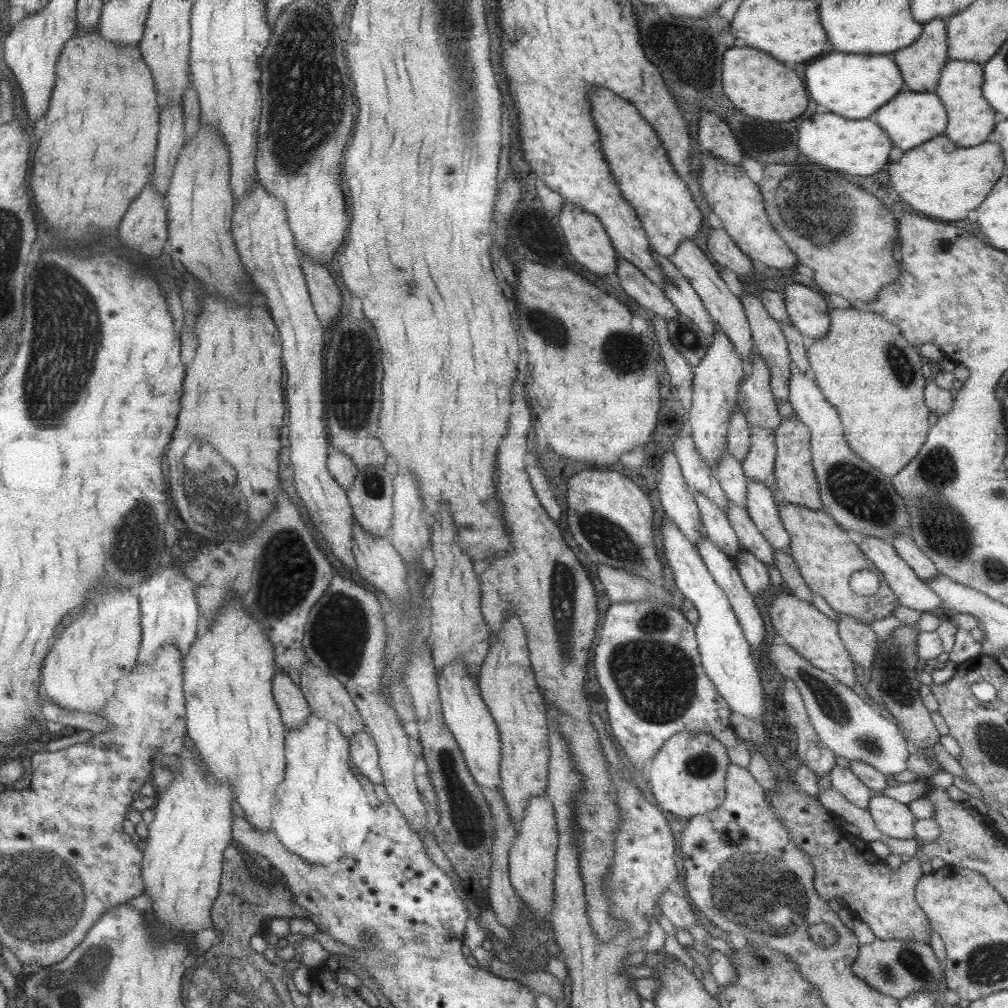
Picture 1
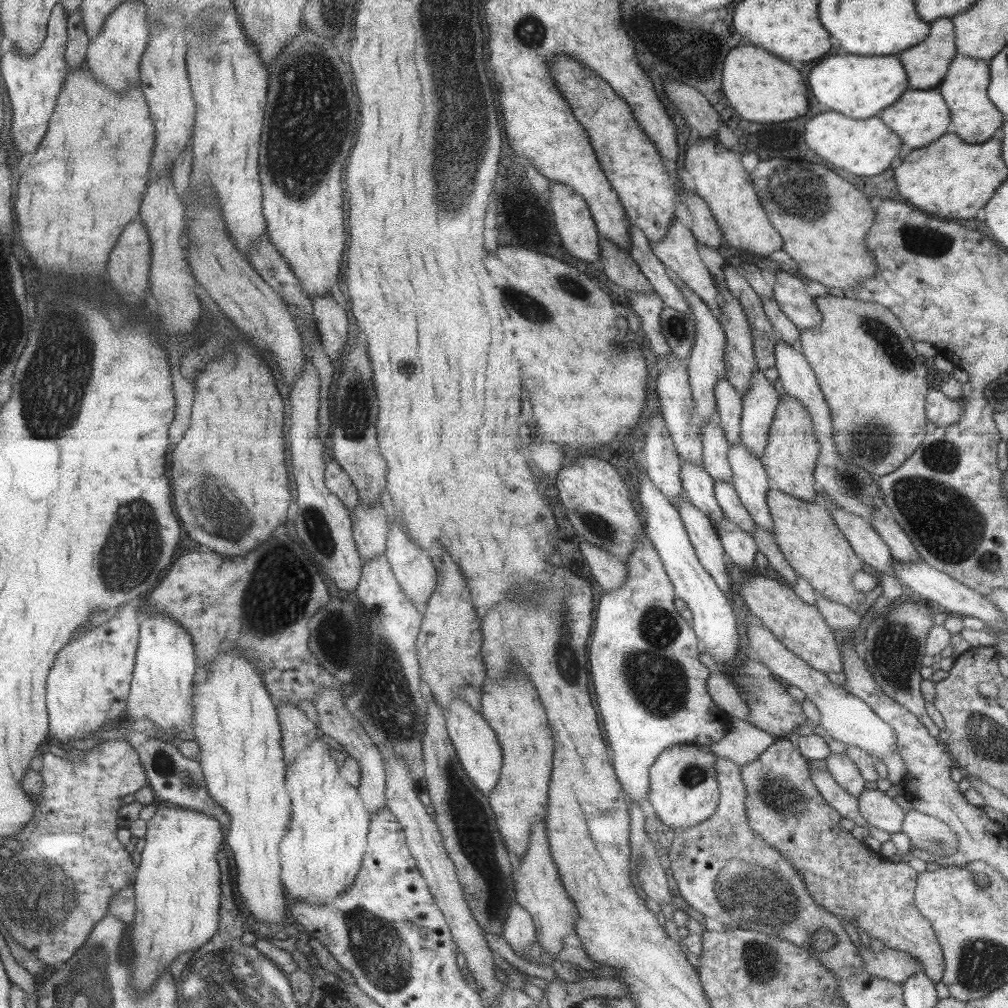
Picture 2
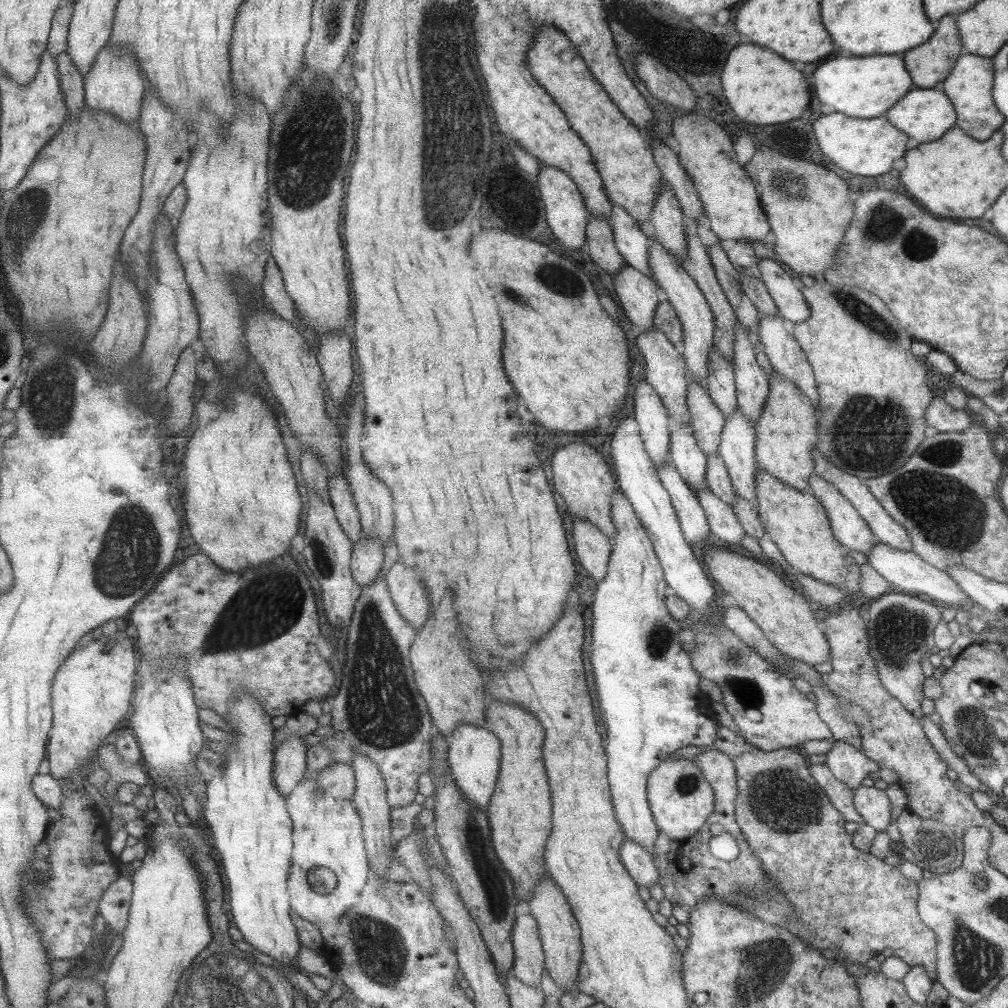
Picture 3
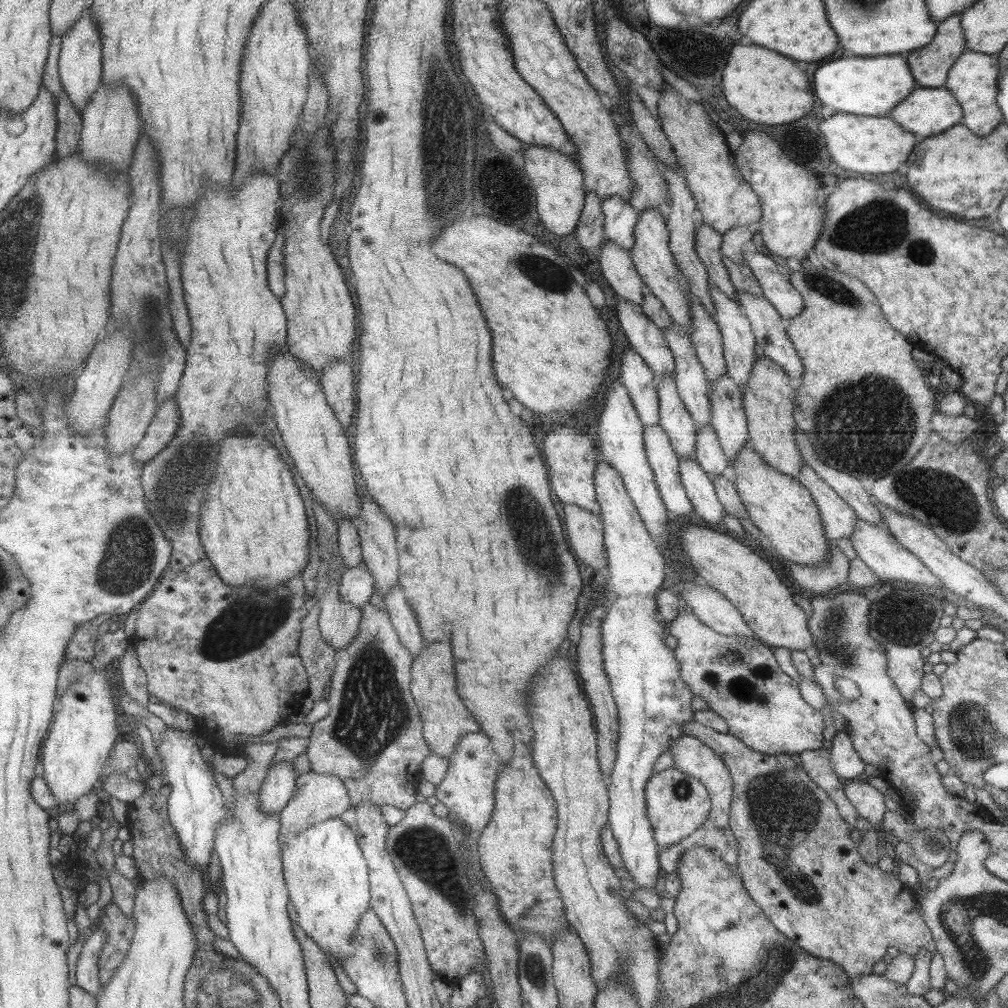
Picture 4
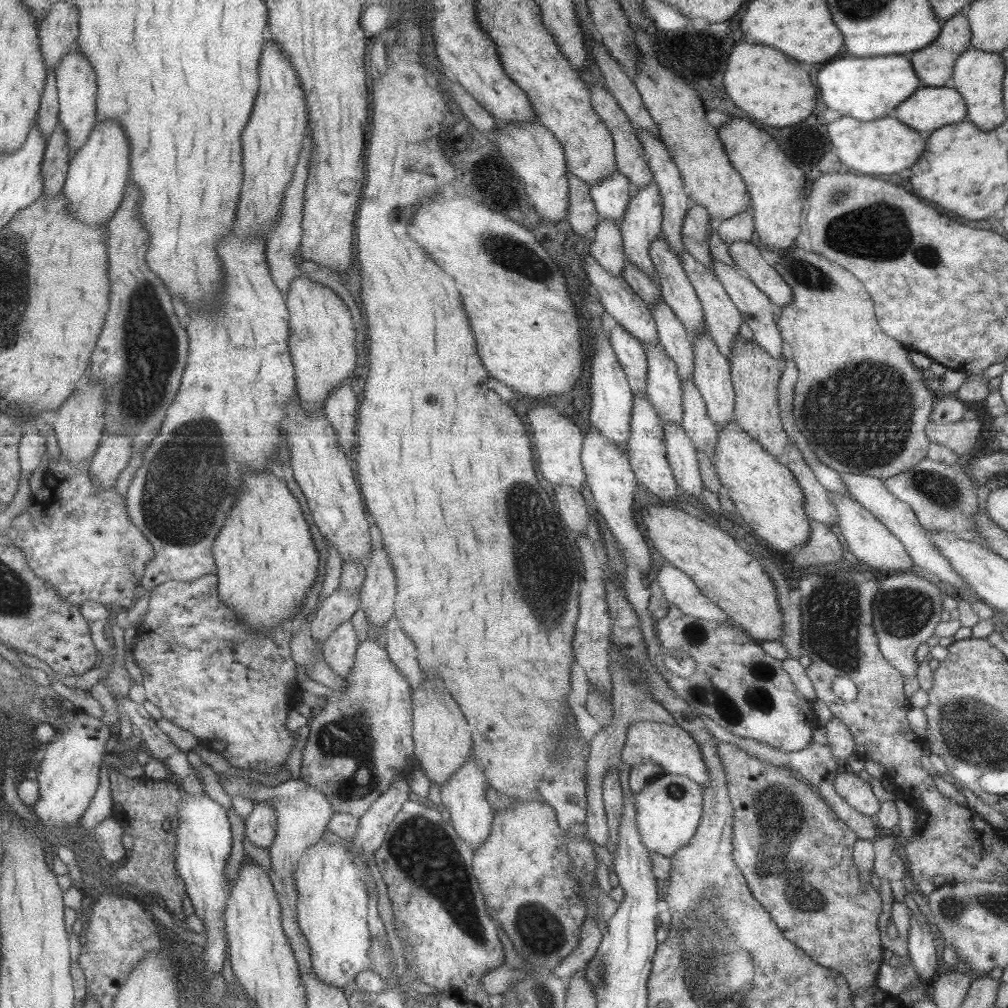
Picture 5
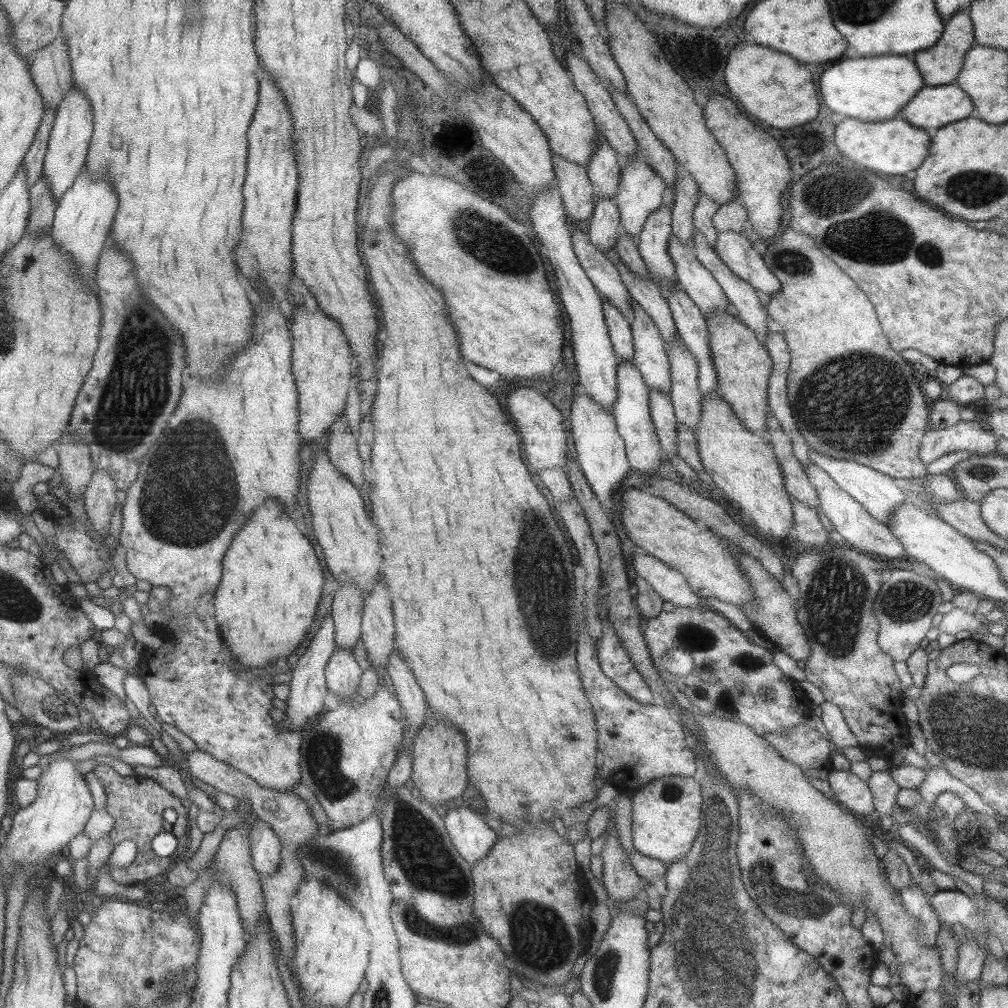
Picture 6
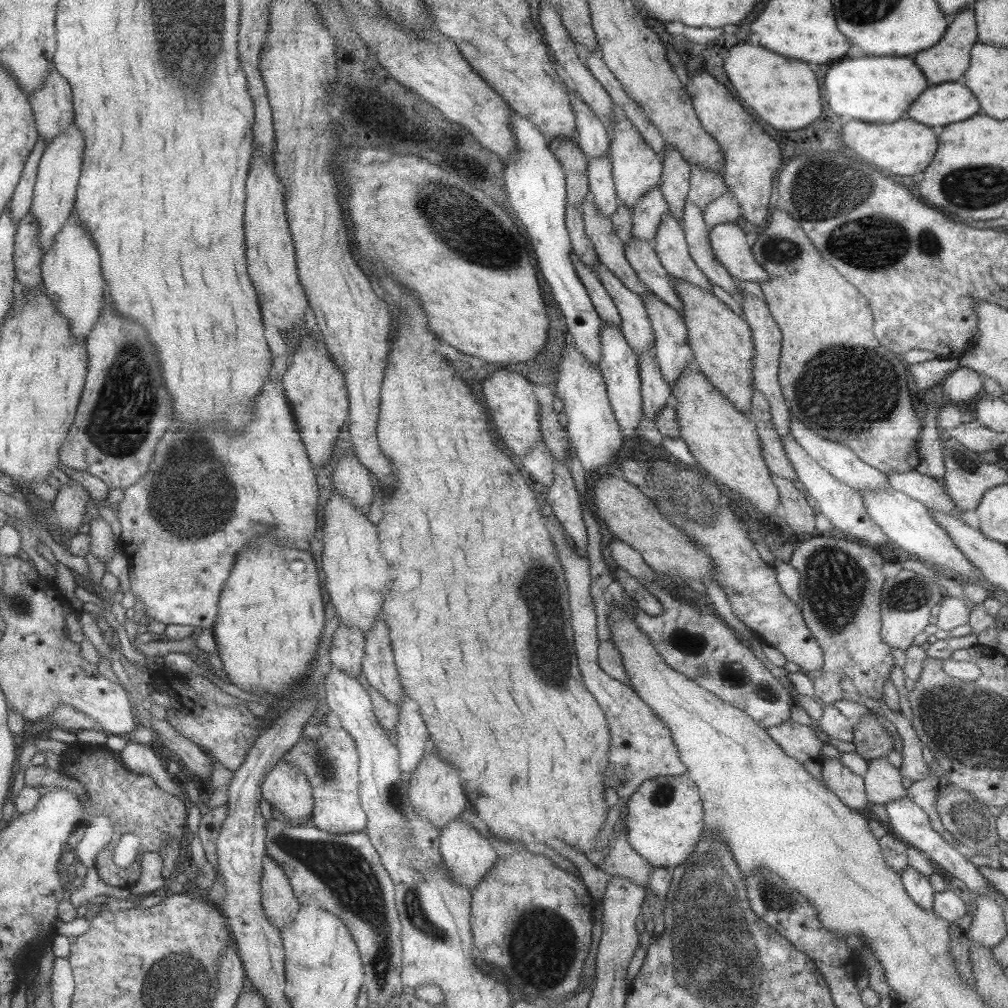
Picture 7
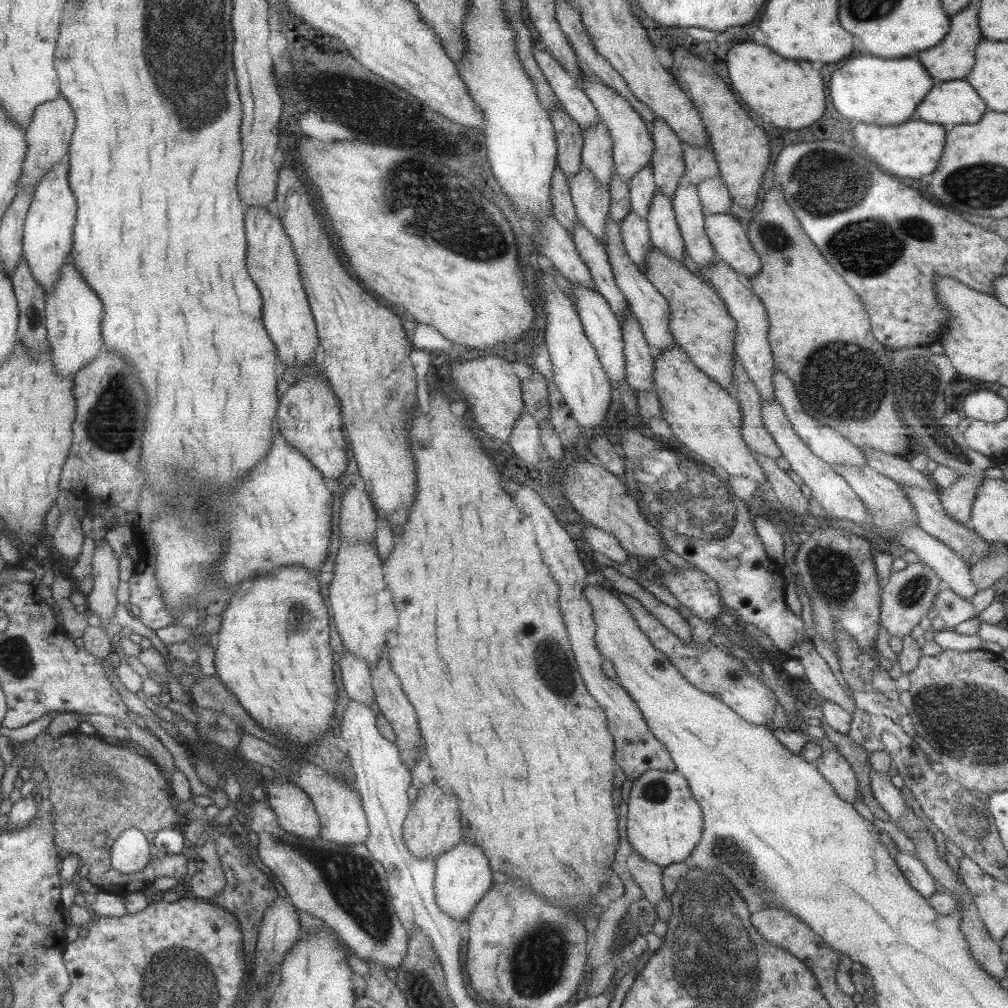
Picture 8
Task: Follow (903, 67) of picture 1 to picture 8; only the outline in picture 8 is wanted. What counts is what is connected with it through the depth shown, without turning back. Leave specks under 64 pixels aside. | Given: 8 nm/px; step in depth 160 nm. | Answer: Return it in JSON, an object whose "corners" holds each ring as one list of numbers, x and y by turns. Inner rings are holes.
{"corners":[[973,7,964,8,955,13,950,18,951,26,947,36,941,40,941,44,937,44,935,48,923,50,917,58,919,62,925,66,925,70,929,72,931,78,937,80,953,80,953,78,965,78,967,72,971,72,971,66,975,62,975,46,983,39,979,28,978,9]]}

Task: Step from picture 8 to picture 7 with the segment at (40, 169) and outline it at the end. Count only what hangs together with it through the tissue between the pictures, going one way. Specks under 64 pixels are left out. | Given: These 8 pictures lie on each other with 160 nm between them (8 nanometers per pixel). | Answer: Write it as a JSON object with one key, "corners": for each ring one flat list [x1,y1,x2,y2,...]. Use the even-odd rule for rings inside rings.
{"corners":[[51,64,49,75,45,77,45,83,41,89,34,90,28,95,31,111,35,120,37,139,41,139,46,145,49,144,58,134,61,134,71,123,74,122,72,106,72,90,69,83,55,71]]}

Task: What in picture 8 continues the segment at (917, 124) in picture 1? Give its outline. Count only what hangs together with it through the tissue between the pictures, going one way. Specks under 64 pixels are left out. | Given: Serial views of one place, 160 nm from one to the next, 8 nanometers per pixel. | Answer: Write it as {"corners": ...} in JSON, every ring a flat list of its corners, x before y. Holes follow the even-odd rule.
{"corners":[[947,80,931,87,927,96,917,105,914,118,941,124,947,131,951,124,978,122,987,110,985,105,966,81]]}

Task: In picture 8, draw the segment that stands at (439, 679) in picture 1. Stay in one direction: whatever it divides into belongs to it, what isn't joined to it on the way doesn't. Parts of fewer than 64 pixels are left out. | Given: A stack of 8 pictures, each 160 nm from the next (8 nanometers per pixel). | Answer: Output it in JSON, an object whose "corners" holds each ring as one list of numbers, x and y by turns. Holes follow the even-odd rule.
{"corners":[[460,840,455,846,434,859,433,896,435,904,453,920,466,920,473,907,492,886,491,869,478,846]]}

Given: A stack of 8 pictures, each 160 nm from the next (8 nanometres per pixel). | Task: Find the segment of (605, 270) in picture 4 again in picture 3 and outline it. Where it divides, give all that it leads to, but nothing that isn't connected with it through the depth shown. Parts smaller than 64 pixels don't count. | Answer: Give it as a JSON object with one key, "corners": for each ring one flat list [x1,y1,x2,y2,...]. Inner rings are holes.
{"corners":[[623,265,612,275,612,285,631,325,639,331,651,330,652,316,661,298,652,278,629,265]]}

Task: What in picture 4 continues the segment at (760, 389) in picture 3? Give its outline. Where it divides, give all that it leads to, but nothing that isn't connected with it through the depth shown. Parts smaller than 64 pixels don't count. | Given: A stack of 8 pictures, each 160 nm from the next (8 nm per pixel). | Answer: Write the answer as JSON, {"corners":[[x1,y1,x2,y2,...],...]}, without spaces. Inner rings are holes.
{"corners":[[709,282,708,293,714,306,714,321,718,326,722,340,722,357,725,359,725,368,728,375,735,381,740,392,747,382,754,358,756,357,753,345,755,337,750,328,748,318,742,312,738,301,728,299,715,285]]}

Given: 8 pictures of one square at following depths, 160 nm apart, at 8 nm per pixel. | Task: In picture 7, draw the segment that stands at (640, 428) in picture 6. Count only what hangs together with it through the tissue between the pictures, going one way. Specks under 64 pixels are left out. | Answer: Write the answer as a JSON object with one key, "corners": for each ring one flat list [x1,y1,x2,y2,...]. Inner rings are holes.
{"corners":[[600,322,599,332,599,358,598,368,601,371,606,393,621,432,627,438,637,436,636,426,642,412,640,380,638,377,638,364,636,354,633,349,625,342,620,330,611,323]]}

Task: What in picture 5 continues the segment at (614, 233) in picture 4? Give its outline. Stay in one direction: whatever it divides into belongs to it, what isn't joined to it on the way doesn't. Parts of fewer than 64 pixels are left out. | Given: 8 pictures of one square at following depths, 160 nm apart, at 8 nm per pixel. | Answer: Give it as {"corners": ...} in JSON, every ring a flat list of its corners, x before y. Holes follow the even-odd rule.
{"corners":[[618,169,601,178,595,186,590,186,589,194,598,215,619,223,625,205,635,194,633,184]]}

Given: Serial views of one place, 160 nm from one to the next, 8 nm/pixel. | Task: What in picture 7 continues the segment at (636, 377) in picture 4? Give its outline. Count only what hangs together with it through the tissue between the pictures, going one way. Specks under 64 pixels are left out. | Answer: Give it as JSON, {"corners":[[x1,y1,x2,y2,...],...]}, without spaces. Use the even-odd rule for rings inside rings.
{"corners":[[573,252,569,253,569,258,575,269,575,274,578,280,581,281,581,284,586,288,588,297,600,320,604,323,611,323,620,330,620,318,619,314,617,314,617,309,611,297,600,283,598,276,591,268,585,266]]}

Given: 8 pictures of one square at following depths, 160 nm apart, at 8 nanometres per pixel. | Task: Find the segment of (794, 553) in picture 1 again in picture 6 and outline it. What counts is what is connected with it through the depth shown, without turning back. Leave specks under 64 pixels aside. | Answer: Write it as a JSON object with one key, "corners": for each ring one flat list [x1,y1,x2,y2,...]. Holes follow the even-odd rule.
{"corners":[[715,393,702,394,700,415,693,431,702,468,714,482,719,498,732,500,762,534,791,538,790,495,785,490,779,463,767,438,747,430,732,408]]}

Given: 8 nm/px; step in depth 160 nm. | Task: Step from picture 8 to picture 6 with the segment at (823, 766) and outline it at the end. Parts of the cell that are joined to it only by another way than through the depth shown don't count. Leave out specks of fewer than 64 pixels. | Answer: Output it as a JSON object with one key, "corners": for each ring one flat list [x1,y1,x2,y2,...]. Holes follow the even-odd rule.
{"corners":[[836,765,828,774,828,783,834,792,833,800,845,810,859,817,874,810,867,783,849,770,837,770]]}

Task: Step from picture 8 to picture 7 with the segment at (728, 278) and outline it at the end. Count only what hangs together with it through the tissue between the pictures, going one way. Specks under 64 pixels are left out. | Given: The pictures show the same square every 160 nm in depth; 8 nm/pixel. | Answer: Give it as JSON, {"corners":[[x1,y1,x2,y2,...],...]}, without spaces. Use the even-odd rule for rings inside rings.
{"corners":[[743,289,740,292,740,296,737,294,736,300,741,301,743,320,750,328,751,339,753,339,752,357,750,358,750,363,752,364,750,368,752,386,764,394,769,405,771,422,773,423,774,429,778,432,779,436,784,435,785,433,789,433,790,412,786,405,787,402,785,402,784,396,782,395,777,376,778,358,782,340,781,331,773,318,771,318,766,303,762,302,757,296]]}

